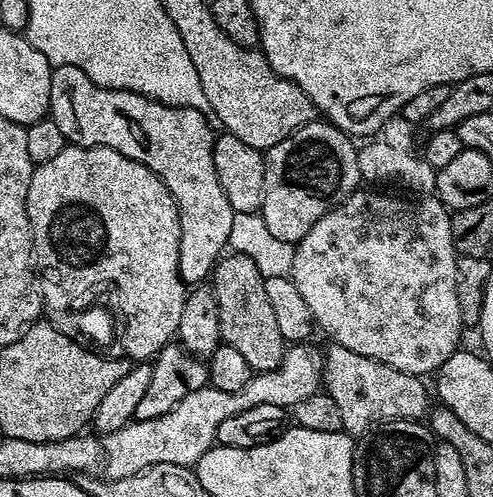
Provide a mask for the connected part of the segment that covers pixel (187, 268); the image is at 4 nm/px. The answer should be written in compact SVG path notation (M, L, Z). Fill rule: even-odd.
M56 66L50 75L49 117L64 132L69 145L112 148L120 156L128 156L128 160L136 160L156 172L168 192L172 192L180 216L178 277L187 284L205 283L202 281L211 277L214 265L229 247L235 214L228 196L224 196L224 188L220 188L220 176L216 176L216 130L211 119L199 110L165 106L143 94L98 86L80 68Z

